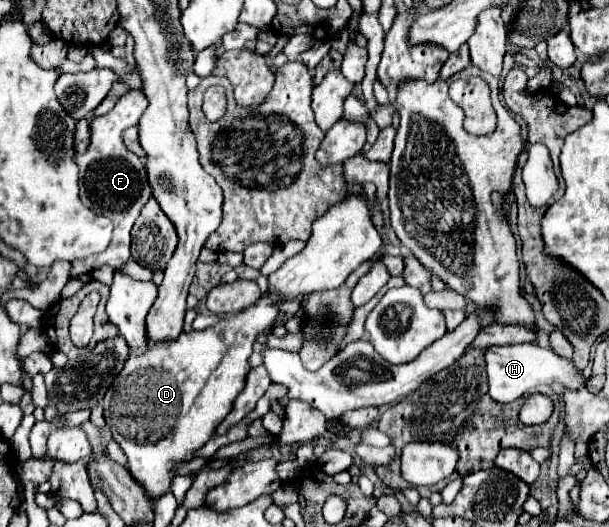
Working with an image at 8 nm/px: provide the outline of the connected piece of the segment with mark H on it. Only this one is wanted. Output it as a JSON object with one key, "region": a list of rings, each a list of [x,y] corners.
{"region":[[[512,343],[512,345],[490,345],[484,349],[486,373],[490,397],[498,403],[510,403],[526,393],[536,391],[540,385],[564,385],[566,389],[582,389],[588,383],[588,377],[574,365],[572,359],[560,357],[552,349],[542,349],[536,343]]]}

